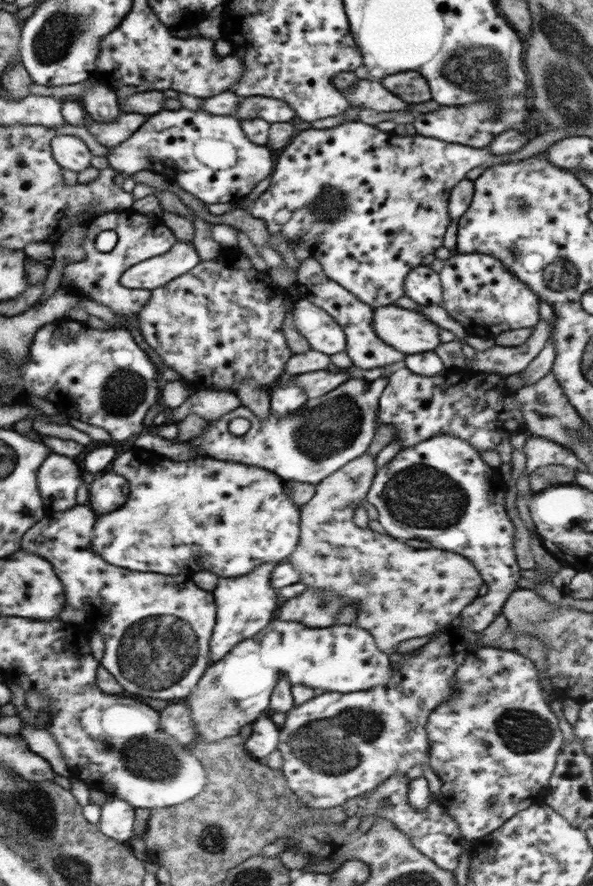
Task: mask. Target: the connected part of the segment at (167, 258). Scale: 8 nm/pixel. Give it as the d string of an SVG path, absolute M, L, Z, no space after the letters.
M180 240L168 252L130 267L124 274L123 283L131 289L154 291L186 274L200 261L193 243Z

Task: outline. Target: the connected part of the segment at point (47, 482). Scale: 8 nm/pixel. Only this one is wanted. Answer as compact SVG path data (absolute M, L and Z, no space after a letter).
M50 456L46 464L42 464L42 476L37 476L37 480L42 480L42 500L50 514L57 511L65 511L72 508L76 502L76 490L82 486L82 474L78 464L72 458L66 456Z

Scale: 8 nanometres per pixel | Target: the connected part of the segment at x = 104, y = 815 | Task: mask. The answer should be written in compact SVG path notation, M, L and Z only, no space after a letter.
M108 794L107 801L101 806L101 822L98 828L111 839L129 842L136 823L136 809L118 795Z

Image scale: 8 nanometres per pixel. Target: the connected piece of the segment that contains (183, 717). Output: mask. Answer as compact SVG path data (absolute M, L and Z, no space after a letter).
M176 702L172 706L166 706L160 710L161 730L166 734L174 737L176 742L188 745L194 742L197 734L195 731L194 721L190 715L190 709L184 702Z

